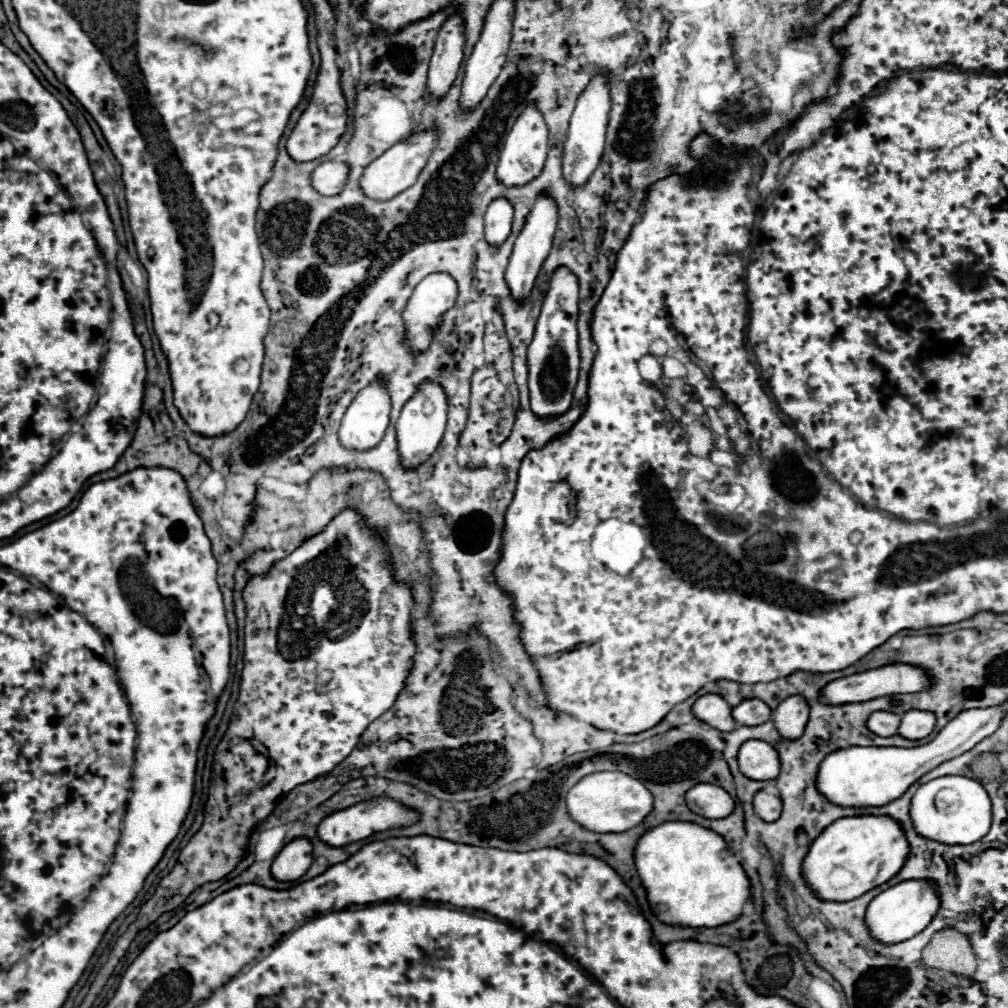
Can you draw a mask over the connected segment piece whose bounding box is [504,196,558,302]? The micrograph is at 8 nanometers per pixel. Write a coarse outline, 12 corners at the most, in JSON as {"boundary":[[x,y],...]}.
{"boundary":[[538,198],[514,242],[504,280],[528,300],[556,230],[556,204]]}

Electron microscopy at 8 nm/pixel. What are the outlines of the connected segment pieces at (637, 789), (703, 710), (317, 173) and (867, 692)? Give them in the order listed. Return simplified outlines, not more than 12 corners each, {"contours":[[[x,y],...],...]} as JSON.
{"contours":[[[624,772],[584,776],[566,794],[590,832],[626,832],[652,808]],[[700,696],[692,714],[718,730],[732,730],[734,718],[722,696]],[[322,162],[310,174],[312,188],[334,196],[346,182],[346,164]],[[908,664],[832,680],[820,702],[866,702],[930,684]]]}

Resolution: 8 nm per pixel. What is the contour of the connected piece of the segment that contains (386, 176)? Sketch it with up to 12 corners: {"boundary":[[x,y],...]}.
{"boundary":[[436,132],[394,144],[364,170],[362,192],[386,202],[426,166]]}

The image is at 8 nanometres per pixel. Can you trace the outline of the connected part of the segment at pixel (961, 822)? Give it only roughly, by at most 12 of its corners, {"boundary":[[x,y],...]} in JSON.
{"boundary":[[942,776],[910,804],[918,836],[978,842],[992,824],[978,780]]}

